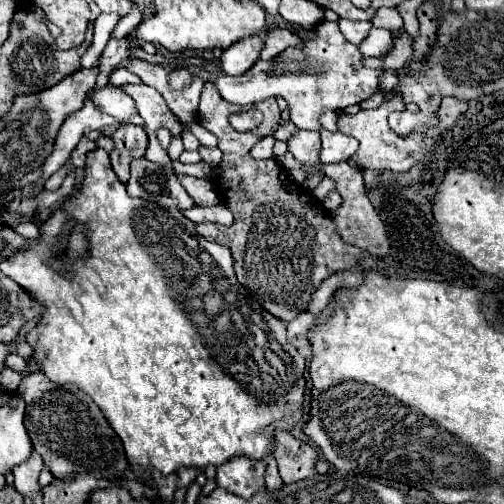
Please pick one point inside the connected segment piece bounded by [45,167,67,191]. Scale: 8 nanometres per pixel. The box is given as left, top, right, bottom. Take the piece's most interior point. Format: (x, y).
(56, 179)

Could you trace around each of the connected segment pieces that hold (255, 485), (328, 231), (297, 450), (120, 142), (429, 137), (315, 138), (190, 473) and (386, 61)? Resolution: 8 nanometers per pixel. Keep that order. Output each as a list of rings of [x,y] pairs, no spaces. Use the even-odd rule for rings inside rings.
[[[235,457],[217,469],[217,487],[237,493],[243,499],[251,499],[265,487],[265,469],[265,461]]]
[[[207,83],[203,87],[201,93],[201,103],[199,103],[199,123],[211,131],[217,139],[219,139],[219,149],[223,153],[223,161],[221,161],[221,169],[223,175],[219,179],[215,179],[219,193],[225,197],[227,207],[233,211],[235,215],[235,223],[231,227],[223,227],[223,225],[213,225],[213,223],[203,223],[197,225],[197,233],[209,241],[227,245],[231,249],[233,255],[233,265],[235,265],[235,273],[237,279],[241,281],[241,285],[269,311],[273,313],[277,319],[289,323],[293,321],[299,313],[303,313],[313,297],[313,293],[319,289],[319,285],[331,277],[337,271],[347,271],[351,267],[355,267],[355,263],[361,257],[367,257],[367,251],[353,247],[345,241],[341,241],[329,213],[319,211],[323,209],[321,203],[309,195],[307,189],[303,189],[301,185],[297,185],[289,173],[277,163],[277,161],[255,161],[249,157],[249,149],[253,147],[253,143],[257,143],[259,139],[273,135],[279,127],[279,107],[277,107],[277,99],[265,99],[253,107],[239,107],[239,105],[231,105],[227,103],[219,93],[215,93],[217,89]],[[249,109],[259,109],[263,113],[263,123],[247,133],[237,133],[231,125],[229,125],[229,115],[239,113],[239,111],[249,111]]]
[[[275,433],[275,441],[277,441],[277,449],[275,449],[275,461],[279,467],[279,475],[285,483],[295,483],[307,477],[313,477],[315,471],[315,463],[317,463],[317,451],[295,439],[289,433]]]
[[[121,125],[111,133],[111,139],[115,143],[109,155],[113,171],[121,183],[127,183],[131,161],[145,157],[147,133],[143,127],[137,127],[137,125]]]
[[[399,95],[389,97],[385,103],[381,103],[375,109],[361,109],[357,115],[341,115],[339,117],[339,131],[345,135],[351,135],[359,141],[359,149],[357,153],[351,157],[359,169],[373,169],[373,171],[409,171],[413,165],[417,165],[431,149],[433,145],[433,137],[439,137],[437,129],[421,129],[421,131],[413,131],[409,137],[401,139],[399,135],[395,135],[393,131],[387,129],[387,115],[395,109],[405,107],[403,99]]]
[[[299,131],[297,135],[293,135],[287,141],[287,147],[293,153],[293,157],[303,165],[303,171],[307,173],[307,177],[325,175],[323,173],[323,163],[319,161],[319,149],[321,149],[319,133]]]
[[[181,467],[179,471],[177,471],[177,475],[179,475],[179,481],[177,481],[177,489],[181,489],[181,487],[189,487],[193,481],[195,481],[195,477],[197,477],[197,469],[185,469],[185,467]]]
[[[404,30],[397,33],[394,48],[383,58],[365,58],[365,67],[372,69],[399,70],[411,58],[413,42],[411,36]]]

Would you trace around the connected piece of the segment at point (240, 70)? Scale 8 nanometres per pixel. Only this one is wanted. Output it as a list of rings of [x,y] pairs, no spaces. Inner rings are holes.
[[[247,37],[243,41],[237,41],[235,45],[223,51],[219,61],[221,71],[231,77],[241,77],[257,63],[263,45],[265,41],[261,37]]]

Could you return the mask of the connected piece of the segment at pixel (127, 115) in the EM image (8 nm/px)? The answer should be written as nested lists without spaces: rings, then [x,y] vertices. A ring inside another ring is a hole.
[[[113,85],[95,91],[93,101],[103,113],[115,117],[119,123],[127,123],[137,113],[135,101],[131,101],[129,95],[125,95],[121,89],[115,89]]]

